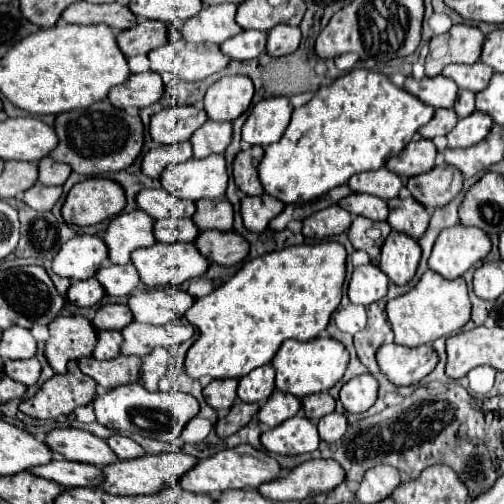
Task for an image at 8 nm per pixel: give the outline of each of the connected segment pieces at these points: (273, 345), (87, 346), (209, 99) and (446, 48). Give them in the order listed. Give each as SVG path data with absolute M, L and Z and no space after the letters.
M324 241L316 245L292 245L246 261L230 281L216 287L210 295L196 299L194 305L186 311L186 319L200 331L198 339L186 353L184 369L188 377L200 379L204 375L210 375L212 379L240 379L252 369L270 363L282 341L308 341L318 337L326 329L330 315L340 305L342 285L346 277L344 263L346 249L336 241Z
M82 315L58 317L58 319L54 319L54 321L48 325L48 331L50 331L50 337L48 337L48 341L46 341L44 355L46 355L50 367L52 367L56 373L66 373L66 361L82 359L82 357L92 357L94 343L96 343L96 329L94 329L94 325L92 325L86 317L82 317Z
M244 75L222 77L208 87L204 97L204 111L208 119L214 121L234 121L238 119L252 101L254 85Z
M454 25L446 35L432 37L430 53L424 63L426 75L436 77L450 63L470 65L478 61L482 43L484 43L484 33L478 27L470 25Z

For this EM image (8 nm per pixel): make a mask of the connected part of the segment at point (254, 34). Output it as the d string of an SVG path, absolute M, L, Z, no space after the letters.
M242 31L220 45L222 53L236 61L250 61L264 53L266 49L266 33L262 31Z

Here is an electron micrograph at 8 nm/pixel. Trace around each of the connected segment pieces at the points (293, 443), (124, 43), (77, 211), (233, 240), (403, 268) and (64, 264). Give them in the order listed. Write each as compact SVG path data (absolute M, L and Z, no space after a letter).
M304 415L290 417L274 429L262 431L262 445L268 453L298 455L318 449L320 437L316 425Z
M138 21L136 27L124 29L116 37L120 51L126 57L138 55L138 53L150 53L152 49L164 45L168 41L168 29L162 21Z
M84 179L74 185L62 205L62 217L68 225L96 225L118 215L126 207L124 189L112 179Z
M202 231L198 235L198 251L212 263L236 265L248 255L248 241L234 231Z
M392 231L390 237L386 237L380 251L380 269L390 281L396 285L406 285L414 277L418 261L420 245L416 239L398 231Z
M76 235L52 261L52 271L60 277L82 281L94 277L98 267L108 259L106 243L96 235Z

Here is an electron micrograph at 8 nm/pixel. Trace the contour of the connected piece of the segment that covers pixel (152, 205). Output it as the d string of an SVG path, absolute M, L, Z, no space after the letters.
M142 189L136 195L138 209L146 211L154 219L166 219L166 217L192 217L194 203L188 199L176 199L166 189Z

